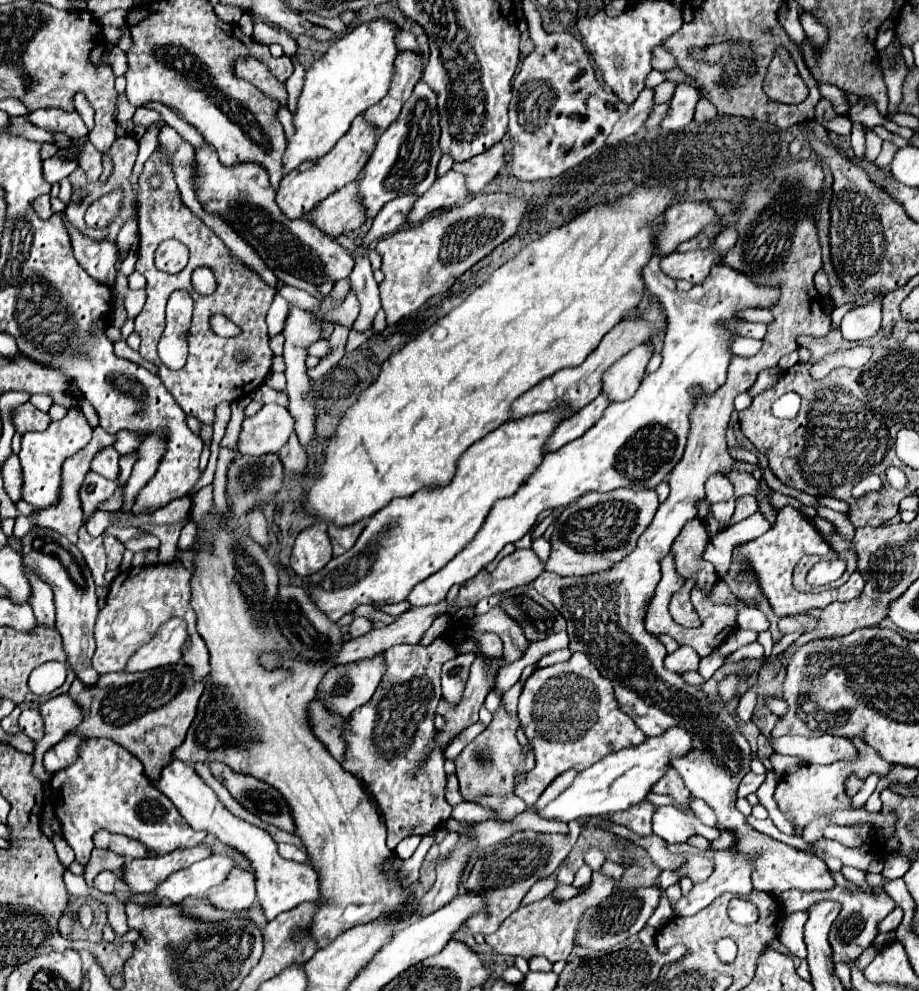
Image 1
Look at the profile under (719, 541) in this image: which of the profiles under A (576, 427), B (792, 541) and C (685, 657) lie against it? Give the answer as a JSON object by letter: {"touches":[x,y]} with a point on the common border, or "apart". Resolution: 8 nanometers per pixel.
{"A":"apart","B":{"touches":[749,540]},"C":"apart"}

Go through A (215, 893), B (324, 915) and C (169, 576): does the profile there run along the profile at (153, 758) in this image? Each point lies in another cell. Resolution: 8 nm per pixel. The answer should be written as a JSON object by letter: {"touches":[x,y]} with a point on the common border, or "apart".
{"A":"apart","B":{"touches":[191,721]},"C":{"touches":[191,672]}}

